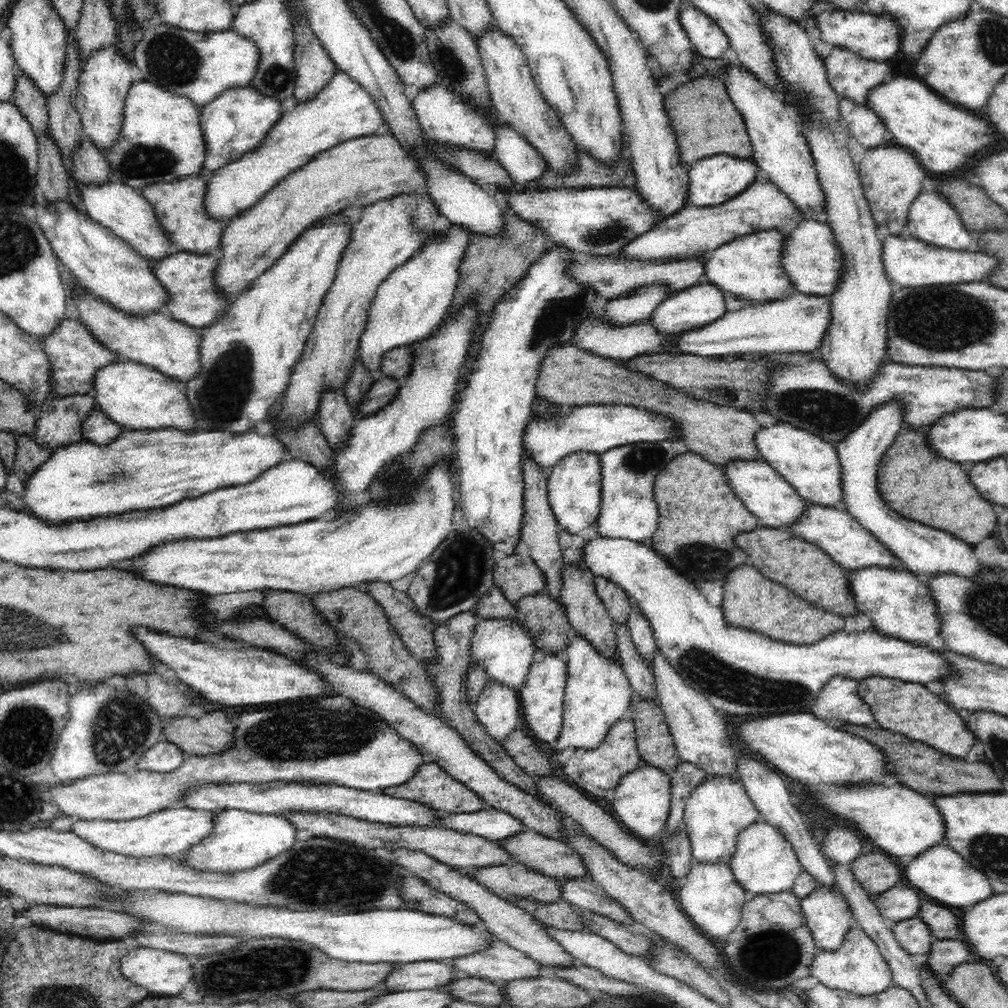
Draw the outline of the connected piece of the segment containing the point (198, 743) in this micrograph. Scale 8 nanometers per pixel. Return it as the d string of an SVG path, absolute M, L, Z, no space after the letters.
M207 712L199 718L179 716L167 721L162 736L184 754L213 755L235 743L235 726L224 712Z

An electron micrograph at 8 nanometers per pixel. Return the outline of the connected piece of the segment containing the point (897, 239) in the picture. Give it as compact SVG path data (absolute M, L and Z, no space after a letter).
M888 235L881 254L887 278L904 288L930 286L930 284L954 284L954 282L988 282L990 274L999 266L999 258L980 248L976 252L950 250L944 246L932 246L918 238L904 239L901 235Z

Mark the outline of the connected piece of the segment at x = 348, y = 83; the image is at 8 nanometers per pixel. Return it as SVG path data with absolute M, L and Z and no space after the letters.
M335 72L318 95L284 112L256 150L214 171L204 194L205 212L214 222L227 223L252 208L291 172L312 162L316 154L384 129L385 119L365 88L349 74Z

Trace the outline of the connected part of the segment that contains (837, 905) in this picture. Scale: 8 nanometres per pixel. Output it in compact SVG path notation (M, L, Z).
M818 886L800 898L809 931L819 950L838 950L845 934L855 924L850 906L832 886Z

